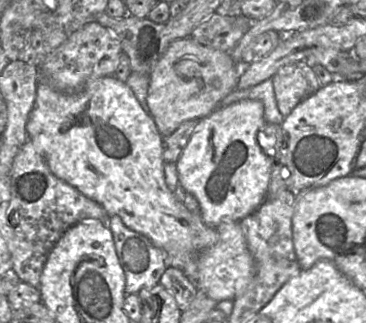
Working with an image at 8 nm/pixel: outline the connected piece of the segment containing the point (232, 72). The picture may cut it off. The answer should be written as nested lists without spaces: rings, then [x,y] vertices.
[[[190,37],[171,42],[149,75],[148,111],[161,136],[169,136],[185,121],[210,115],[222,99],[237,88],[240,72],[241,65],[234,62],[229,52],[204,46]]]

